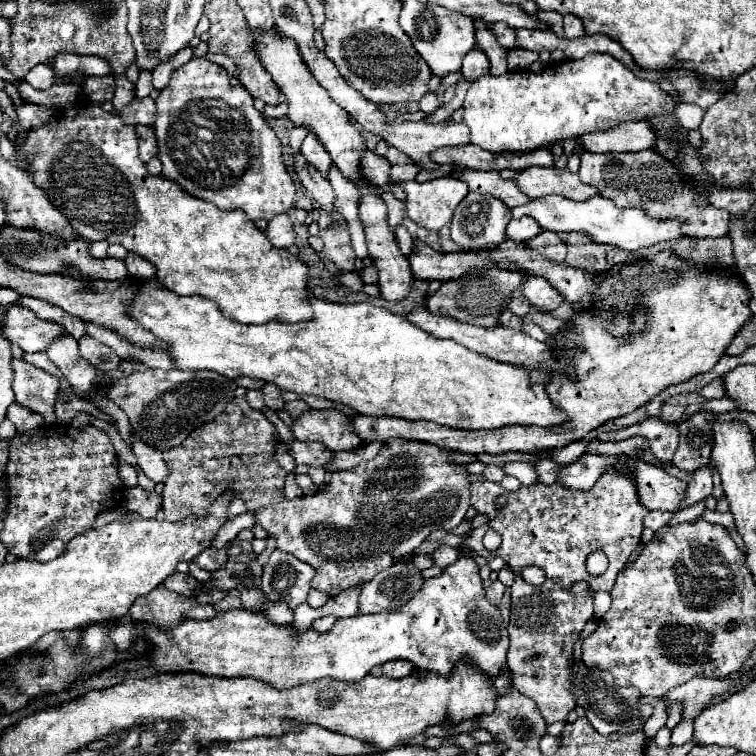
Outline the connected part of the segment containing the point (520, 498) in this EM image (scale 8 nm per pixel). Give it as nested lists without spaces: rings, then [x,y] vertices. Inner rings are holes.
[[[621,461],[611,465],[589,491],[571,491],[561,485],[541,483],[519,487],[517,491],[503,491],[499,483],[473,481],[471,505],[479,513],[489,515],[487,529],[495,529],[503,541],[497,551],[489,551],[483,545],[487,531],[473,531],[467,537],[467,547],[485,559],[501,557],[515,573],[511,585],[511,623],[507,627],[511,639],[507,665],[513,671],[515,689],[535,701],[547,723],[567,721],[569,711],[577,707],[571,683],[573,645],[585,623],[593,617],[593,597],[575,597],[569,591],[571,583],[587,581],[593,591],[609,591],[619,569],[627,563],[641,539],[643,519],[649,509],[639,501],[637,483],[629,465]],[[499,497],[507,499],[503,507],[495,507],[495,499]],[[595,549],[605,551],[609,557],[609,567],[599,577],[591,577],[585,571],[585,557]],[[527,565],[545,571],[541,585],[529,585],[521,577]]]

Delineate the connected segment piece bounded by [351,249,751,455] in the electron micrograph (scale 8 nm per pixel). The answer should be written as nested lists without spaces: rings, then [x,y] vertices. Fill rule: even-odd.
[[[671,249],[659,251],[653,259],[635,263],[627,261],[625,265],[611,269],[603,283],[599,283],[597,295],[595,305],[591,309],[575,311],[575,319],[571,319],[555,339],[559,345],[555,349],[555,357],[561,365],[573,367],[575,377],[571,379],[561,371],[527,369],[531,385],[543,385],[553,405],[567,415],[565,423],[555,427],[507,425],[489,431],[463,431],[443,429],[443,425],[435,425],[431,421],[353,415],[353,429],[365,443],[405,437],[473,455],[499,455],[507,451],[539,453],[545,449],[565,447],[583,439],[605,421],[623,417],[649,403],[665,387],[683,383],[691,375],[713,369],[735,333],[751,317],[751,293],[739,277],[731,273],[719,275],[713,267],[699,269]],[[633,311],[643,311],[647,315],[647,327],[641,333],[633,333],[623,339],[613,337],[609,333],[609,321],[615,319],[617,313],[631,315]]]

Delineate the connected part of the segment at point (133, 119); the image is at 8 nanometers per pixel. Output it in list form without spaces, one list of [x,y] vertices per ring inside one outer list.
[[[135,97],[129,105],[125,105],[121,109],[121,119],[125,125],[151,125],[155,123],[155,117],[157,117],[157,107],[155,107],[155,101],[151,97],[145,97],[145,99],[139,99]]]

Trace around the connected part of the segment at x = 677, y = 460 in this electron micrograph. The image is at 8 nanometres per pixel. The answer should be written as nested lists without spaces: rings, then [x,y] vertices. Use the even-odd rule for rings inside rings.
[[[701,411],[679,425],[681,439],[673,455],[673,463],[679,469],[693,473],[699,465],[709,465],[709,451],[713,445],[709,419],[713,419],[713,413]]]

